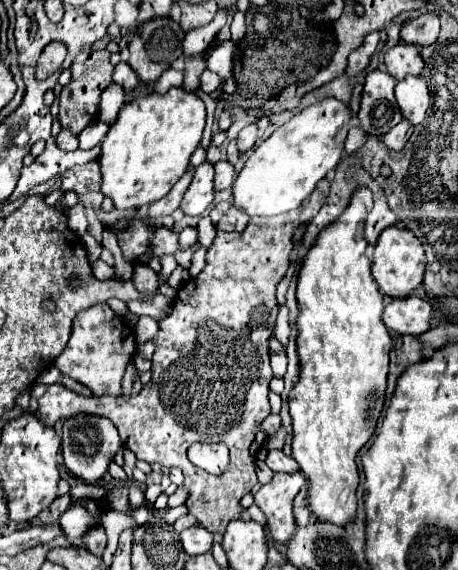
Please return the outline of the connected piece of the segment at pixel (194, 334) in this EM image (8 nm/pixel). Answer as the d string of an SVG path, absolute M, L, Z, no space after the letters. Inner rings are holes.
M322 179L322 181L316 185L314 193L310 193L310 197L308 197L296 211L290 211L290 213L278 215L278 217L268 217L268 229L266 229L266 225L256 225L258 219L254 219L254 223L250 223L242 233L222 233L222 231L216 233L216 239L214 239L214 243L210 245L210 249L208 249L208 253L206 253L206 267L202 269L202 273L200 273L196 279L190 279L184 287L180 287L178 299L174 301L170 315L166 315L164 319L158 321L158 333L152 337L152 343L154 343L154 357L152 357L152 369L150 369L150 371L152 371L152 379L144 385L144 389L142 389L140 395L136 395L136 397L112 397L108 395L101 397L82 397L82 395L78 395L78 393L74 393L74 391L70 391L70 389L66 389L66 387L54 383L54 385L48 387L48 391L44 393L44 397L38 401L38 413L40 413L42 421L46 421L46 425L54 425L56 421L62 421L62 419L72 417L72 415L78 415L78 413L92 413L92 415L100 415L100 417L110 419L110 421L116 425L122 443L124 443L138 459L142 459L142 461L146 461L146 463L160 463L162 467L168 467L168 469L170 469L170 467L178 467L178 469L184 473L184 487L186 487L186 491L190 493L190 497L188 497L188 501L186 501L188 511L196 517L198 525L206 527L206 529L208 529L210 533L214 533L214 535L216 535L216 533L222 535L224 529L226 529L226 525L228 525L232 519L238 519L238 517L242 515L240 499L242 499L246 493L250 493L250 489L258 483L256 471L254 471L254 463L256 463L256 453L258 453L258 449L266 443L266 433L262 431L262 421L270 415L270 403L268 403L268 393L270 393L270 389L268 389L268 383L270 383L270 379L272 379L272 369L270 369L270 357L268 357L268 339L272 337L272 331L274 331L274 325L276 325L276 315L278 315L278 303L276 303L274 293L276 293L278 283L284 279L284 275L286 275L286 271L288 271L288 255L290 255L290 251L292 251L292 233L294 233L294 229L296 229L300 223L308 221L310 217L314 217L314 215L320 211L320 207L324 205L324 201L326 201L326 197L328 197L328 191L330 191L330 181L328 181L328 179ZM196 441L202 441L202 443L224 443L224 445L230 449L230 465L228 465L228 469L226 469L220 477L212 477L210 473L206 473L206 471L194 467L194 465L188 461L186 449L188 449L192 443L196 443Z

